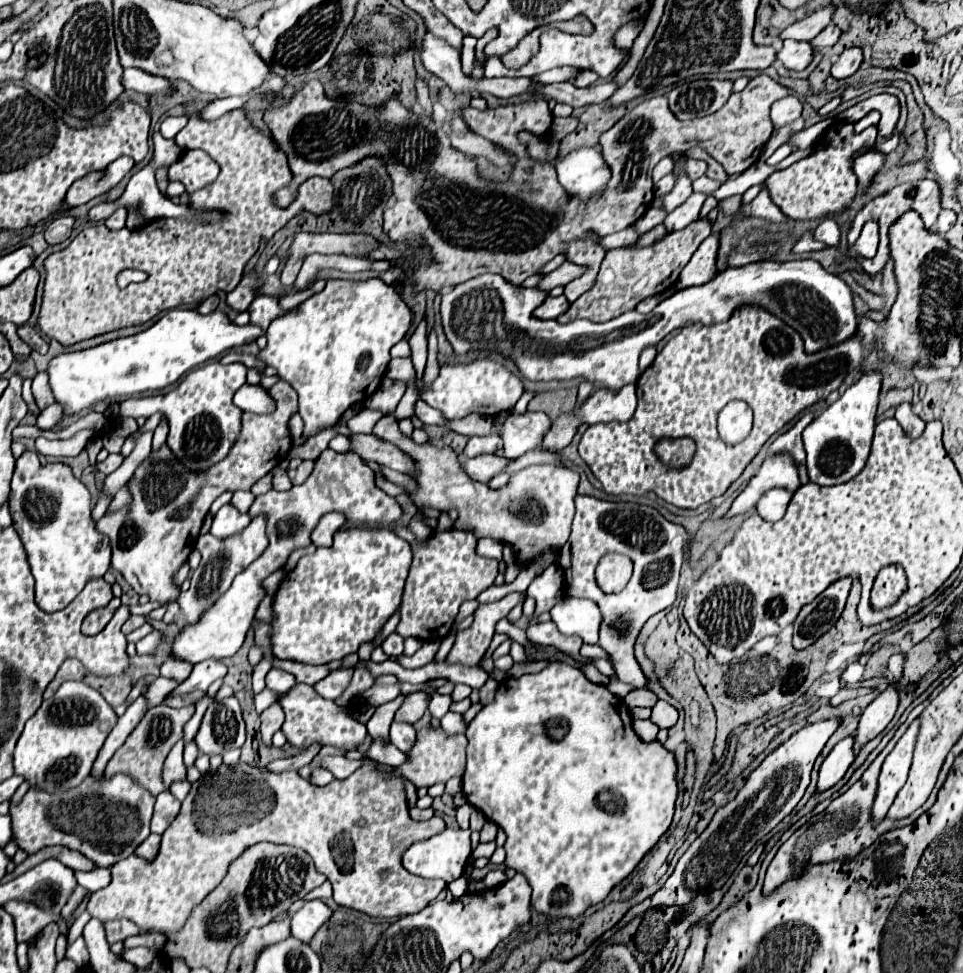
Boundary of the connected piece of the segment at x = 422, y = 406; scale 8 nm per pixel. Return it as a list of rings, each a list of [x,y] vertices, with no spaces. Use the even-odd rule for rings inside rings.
[[[418,391],[418,401],[416,401],[416,417],[422,421],[422,423],[434,423],[434,425],[444,425],[448,423],[450,419],[444,417],[442,411],[430,407],[422,397],[420,397],[422,391]]]

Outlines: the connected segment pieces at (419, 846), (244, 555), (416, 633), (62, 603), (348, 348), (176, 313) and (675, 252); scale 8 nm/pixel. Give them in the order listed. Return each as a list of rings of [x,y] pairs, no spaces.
[[[446,829],[426,841],[414,843],[404,853],[402,863],[414,875],[426,879],[444,879],[450,883],[464,873],[470,851],[470,829]]]
[[[256,517],[244,531],[240,531],[234,537],[216,539],[210,533],[198,537],[196,549],[202,553],[202,561],[200,561],[198,569],[192,573],[190,589],[180,593],[180,597],[178,597],[178,603],[182,607],[180,615],[176,619],[178,629],[184,629],[190,623],[196,623],[196,619],[200,619],[200,615],[204,615],[204,611],[208,611],[208,607],[212,607],[212,603],[216,603],[216,599],[220,595],[224,595],[224,591],[228,591],[228,587],[232,585],[232,579],[240,571],[244,571],[254,559],[258,559],[262,555],[262,551],[268,547],[268,537],[266,537],[264,525],[266,525],[264,517]]]
[[[396,527],[396,535],[410,541],[414,549],[414,561],[410,567],[410,575],[406,579],[404,597],[402,597],[402,617],[396,627],[396,631],[402,637],[418,637],[422,641],[434,641],[448,635],[454,617],[458,615],[458,609],[462,601],[478,597],[484,589],[488,589],[498,571],[496,559],[484,559],[476,555],[476,539],[470,537],[470,533],[450,529],[446,533],[434,533],[426,547],[420,547],[410,531],[406,527]]]
[[[24,451],[16,459],[10,513],[36,579],[40,609],[48,613],[64,609],[90,579],[98,579],[108,571],[110,541],[94,529],[90,493],[66,463],[40,465],[36,451]]]
[[[378,277],[369,279],[328,279],[320,293],[314,293],[298,307],[276,317],[266,329],[266,347],[256,355],[258,361],[274,367],[280,379],[288,381],[298,393],[298,407],[304,419],[304,441],[326,427],[334,425],[338,417],[352,405],[366,401],[384,377],[390,363],[390,349],[408,331],[412,321],[410,309],[400,293]]]
[[[170,309],[162,319],[158,319],[150,329],[130,335],[130,337],[118,337],[114,341],[106,341],[100,343],[96,347],[88,347],[82,351],[74,351],[74,353],[60,353],[54,359],[50,359],[48,363],[48,385],[50,391],[54,395],[54,399],[64,407],[64,411],[68,415],[76,415],[82,413],[84,409],[96,405],[98,401],[104,401],[108,397],[120,397],[120,395],[138,395],[144,391],[158,391],[164,389],[172,383],[176,383],[188,369],[194,369],[214,357],[218,357],[220,353],[230,351],[236,345],[244,345],[250,341],[256,341],[258,335],[262,335],[264,331],[256,325],[236,325],[234,321],[230,321],[226,311],[212,311],[208,315],[202,315],[194,309]]]
[[[698,219],[680,231],[668,233],[662,241],[658,241],[650,247],[610,249],[600,265],[600,271],[596,275],[596,283],[592,285],[592,289],[586,291],[584,295],[580,295],[580,299],[576,299],[576,303],[572,303],[570,309],[558,317],[558,321],[566,323],[566,321],[582,317],[582,319],[590,319],[594,323],[604,323],[604,321],[610,321],[610,319],[622,315],[624,311],[632,311],[644,297],[656,295],[656,287],[662,281],[670,279],[674,269],[678,269],[678,273],[680,273],[682,267],[690,261],[690,257],[698,249],[698,245],[710,233],[712,233],[712,225],[706,219]]]

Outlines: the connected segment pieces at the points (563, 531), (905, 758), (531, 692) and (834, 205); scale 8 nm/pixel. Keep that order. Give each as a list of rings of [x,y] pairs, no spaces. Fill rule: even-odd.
[[[384,415],[376,423],[372,433],[386,441],[392,441],[420,463],[420,473],[416,475],[420,489],[412,495],[412,501],[418,507],[456,509],[456,529],[470,531],[476,537],[492,537],[512,543],[516,557],[524,563],[538,557],[546,547],[560,549],[568,541],[576,511],[574,499],[578,495],[580,483],[580,475],[576,471],[558,465],[530,465],[528,469],[518,471],[512,483],[496,491],[486,483],[476,483],[474,479],[464,475],[464,467],[458,461],[460,457],[454,453],[454,449],[450,449],[450,445],[436,445],[432,439],[422,445],[412,441],[412,437],[400,431],[394,415]]]
[[[916,717],[910,727],[906,729],[906,733],[898,739],[896,747],[892,749],[892,753],[886,757],[880,777],[878,777],[878,789],[876,789],[876,797],[874,803],[870,807],[870,815],[874,825],[880,823],[880,819],[886,817],[886,811],[890,809],[894,797],[898,795],[898,791],[904,787],[910,765],[912,765],[912,751],[916,747],[916,735],[920,729],[920,717]]]
[[[552,663],[540,673],[526,673],[518,679],[506,677],[496,693],[494,703],[484,705],[478,715],[470,721],[468,731],[468,767],[463,774],[462,791],[466,795],[466,801],[474,807],[482,809],[484,815],[500,825],[506,831],[506,865],[516,869],[516,873],[524,873],[528,879],[528,885],[532,887],[532,907],[540,915],[548,917],[580,917],[586,913],[588,907],[604,901],[608,893],[622,883],[642,861],[642,857],[660,841],[660,837],[668,831],[674,809],[676,809],[676,795],[678,795],[678,765],[672,751],[668,751],[658,739],[646,743],[642,741],[634,727],[632,727],[632,715],[630,709],[624,705],[620,697],[608,691],[604,685],[596,685],[586,679],[586,675],[566,663]]]
[[[836,121],[824,133],[828,137],[820,137],[814,145],[812,155],[796,161],[794,165],[774,171],[764,185],[768,185],[772,199],[780,205],[786,215],[792,217],[806,217],[806,219],[824,219],[830,215],[844,213],[856,197],[856,175],[854,175],[854,153],[864,147],[872,147],[876,143],[878,129],[870,125],[868,129],[854,133],[854,123]]]

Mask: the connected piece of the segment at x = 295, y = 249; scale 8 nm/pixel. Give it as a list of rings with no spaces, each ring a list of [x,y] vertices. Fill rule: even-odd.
[[[296,233],[296,237],[292,237],[288,261],[282,269],[281,283],[287,287],[295,282],[306,255],[320,253],[362,257],[376,245],[378,241],[366,233]]]

